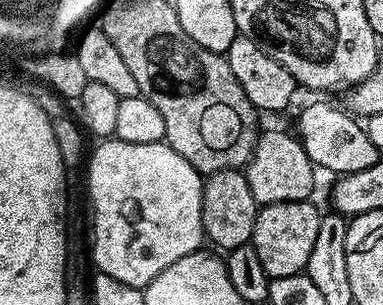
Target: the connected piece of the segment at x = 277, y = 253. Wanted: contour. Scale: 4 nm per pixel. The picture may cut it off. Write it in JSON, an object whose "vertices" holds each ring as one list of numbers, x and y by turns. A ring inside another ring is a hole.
{"vertices":[[312,201,265,203,257,210,250,245,258,253,258,261,262,261,262,269,266,269,269,280,298,275,307,268,310,253,314,249,314,241,318,238,318,225,320,224,321,214,321,208,316,208]]}

